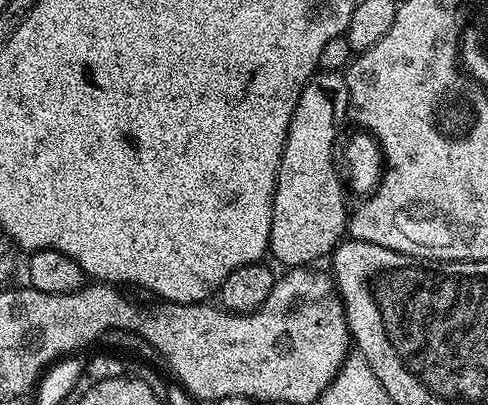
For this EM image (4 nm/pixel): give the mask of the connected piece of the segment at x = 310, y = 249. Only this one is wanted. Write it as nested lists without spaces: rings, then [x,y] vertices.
[[[317,71],[313,73],[312,78],[306,83],[306,87],[302,87],[302,95],[298,95],[298,107],[294,107],[294,115],[290,119],[290,127],[288,128],[288,138],[284,144],[284,154],[280,160],[278,167],[278,175],[276,176],[276,190],[272,196],[272,222],[270,223],[270,243],[268,244],[268,253],[276,256],[278,260],[284,264],[284,267],[308,267],[319,257],[327,258],[332,250],[340,244],[346,233],[346,209],[344,213],[344,191],[345,186],[340,186],[340,177],[336,174],[336,161],[332,158],[332,152],[336,149],[336,136],[340,133],[340,124],[343,123],[344,117],[349,116],[350,106],[348,104],[348,82],[345,74],[340,71]]]

